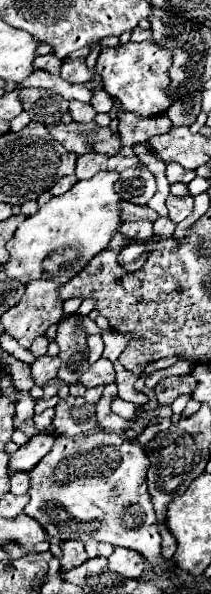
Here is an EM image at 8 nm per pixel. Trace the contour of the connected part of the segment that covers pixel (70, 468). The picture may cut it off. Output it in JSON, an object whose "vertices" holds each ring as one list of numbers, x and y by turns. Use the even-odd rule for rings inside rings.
{"vertices":[[96,432,82,434,78,438,56,438,54,448,38,462,34,470,30,470,30,502,24,508,24,514,40,522,48,536,58,540,82,540,88,538,108,542,112,546,124,546,140,552,156,574,164,574,170,564,162,556,160,534,156,526,156,516,152,510,150,496,146,492,146,472,150,468,150,460,146,458,140,444,130,442,124,434,116,432]]}

